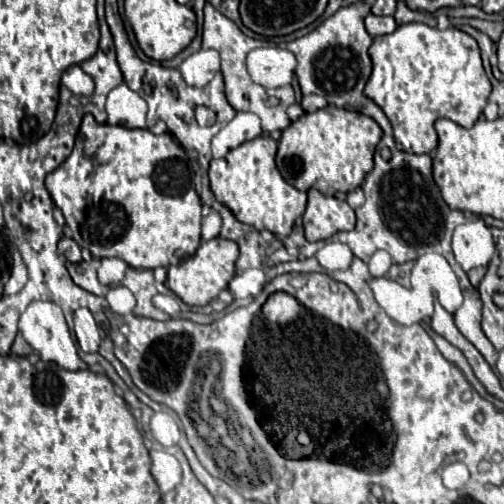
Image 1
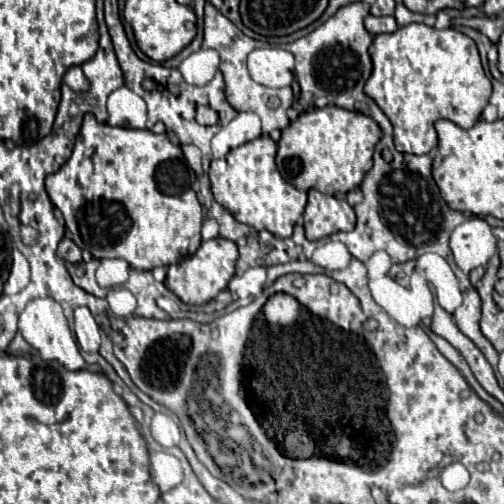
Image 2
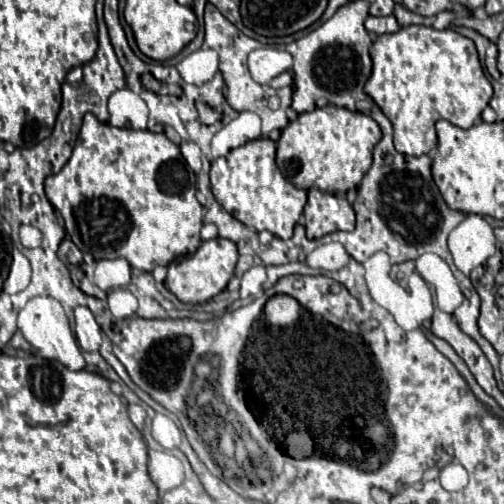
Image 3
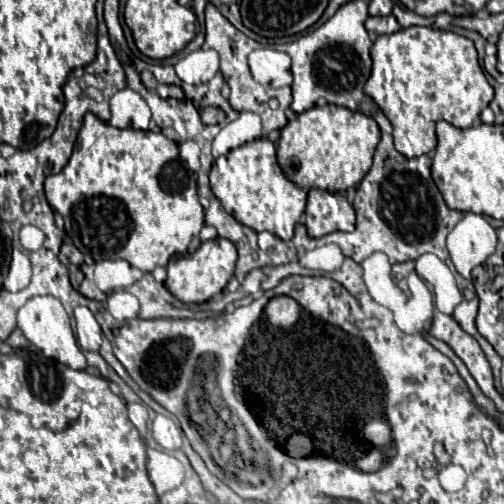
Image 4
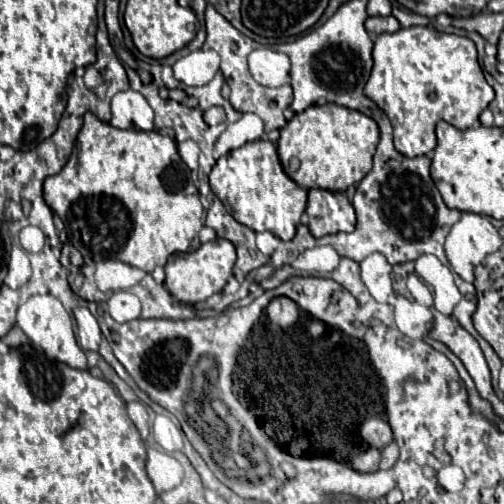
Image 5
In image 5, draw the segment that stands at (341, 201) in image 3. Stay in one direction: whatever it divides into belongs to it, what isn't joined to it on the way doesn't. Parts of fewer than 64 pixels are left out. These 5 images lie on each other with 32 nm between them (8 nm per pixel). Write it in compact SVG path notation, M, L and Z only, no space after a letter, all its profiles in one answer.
M322 188L308 190L306 214L310 218L308 228L316 238L336 232L354 232L356 228L354 206L342 192Z

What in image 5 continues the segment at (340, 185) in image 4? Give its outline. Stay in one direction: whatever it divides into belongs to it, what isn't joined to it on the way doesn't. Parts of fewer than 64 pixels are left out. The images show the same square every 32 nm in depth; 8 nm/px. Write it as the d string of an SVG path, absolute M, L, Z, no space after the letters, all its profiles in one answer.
M324 104L324 106L310 106L300 114L294 114L290 122L280 130L280 140L278 140L278 156L280 162L286 170L286 174L302 188L324 188L330 192L344 192L348 186L358 184L372 168L372 156L378 144L378 124L358 112L350 110L340 104Z

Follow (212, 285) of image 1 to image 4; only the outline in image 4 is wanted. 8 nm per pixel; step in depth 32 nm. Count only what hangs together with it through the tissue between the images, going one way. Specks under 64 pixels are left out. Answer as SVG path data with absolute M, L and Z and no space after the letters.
M216 238L216 240L208 240L204 242L194 254L184 254L184 256L172 256L166 270L168 270L168 278L166 278L166 288L184 304L200 304L206 302L208 298L212 298L214 294L220 294L232 272L234 272L234 264L236 264L236 246L226 240L226 238Z

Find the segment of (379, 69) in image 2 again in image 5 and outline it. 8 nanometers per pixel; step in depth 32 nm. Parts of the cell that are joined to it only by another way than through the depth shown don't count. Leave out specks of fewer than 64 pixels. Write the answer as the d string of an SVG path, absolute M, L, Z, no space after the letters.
M430 26L400 28L398 32L378 36L378 40L374 42L372 58L374 58L374 68L364 86L364 94L370 100L374 100L378 108L392 122L394 146L406 158L422 156L436 148L436 134L434 134L436 122L444 120L458 130L466 130L474 122L478 122L480 112L488 108L488 104L494 100L494 90L486 82L484 72L478 64L476 46L468 38L462 38L456 34L442 34Z

